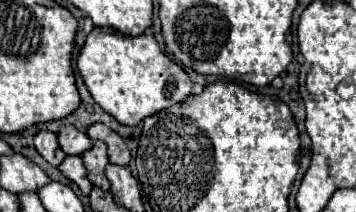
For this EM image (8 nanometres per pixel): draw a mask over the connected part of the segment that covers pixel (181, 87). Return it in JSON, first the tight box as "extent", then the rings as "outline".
{"extent":[76,27,192,127],"outline":[[[94,27],[78,55],[76,65],[94,101],[118,123],[130,127],[136,127],[142,119],[154,115],[156,111],[184,101],[192,93],[192,81],[186,71],[166,57],[150,33],[128,37],[112,27]]]}

